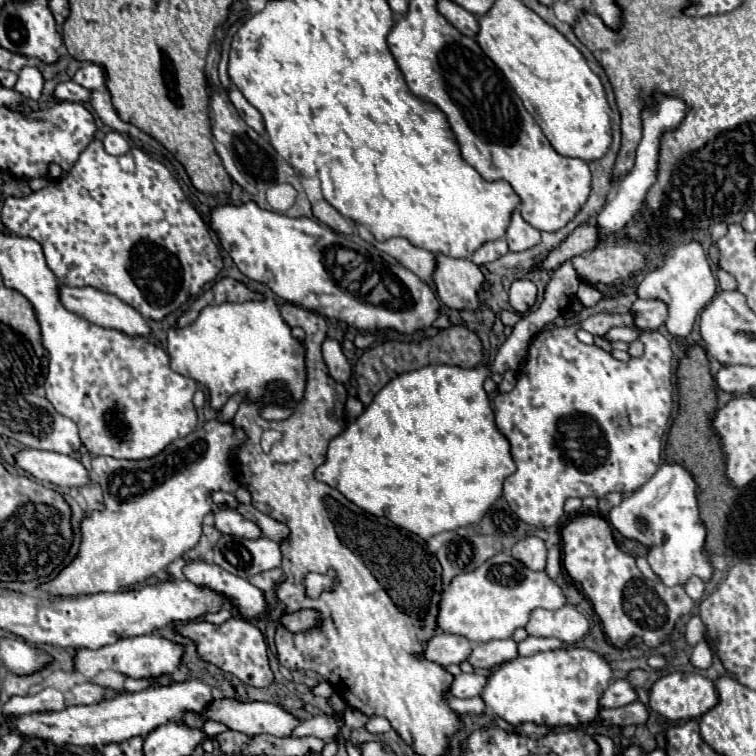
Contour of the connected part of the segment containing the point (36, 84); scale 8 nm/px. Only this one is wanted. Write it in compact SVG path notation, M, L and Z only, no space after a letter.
M25 66L19 72L19 80L13 88L15 92L19 92L25 100L39 100L41 90L43 90L43 76L35 66Z

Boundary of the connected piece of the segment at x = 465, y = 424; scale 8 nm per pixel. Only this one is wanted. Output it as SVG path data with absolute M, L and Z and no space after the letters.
M569 262L561 264L547 282L539 308L531 314L525 314L513 326L513 334L499 348L495 362L488 366L471 370L447 364L423 366L413 372L401 374L385 384L375 394L367 410L329 442L327 458L315 470L315 478L329 484L331 488L337 488L349 502L353 502L361 510L373 516L387 516L397 526L415 532L421 538L431 538L445 530L457 530L461 526L477 524L491 509L493 502L501 496L503 478L507 478L515 470L507 438L495 428L495 418L489 406L487 392L483 390L483 380L493 373L503 374L505 370L517 372L527 358L529 342L549 322L559 318L563 310L571 306L579 284L581 282L573 266Z

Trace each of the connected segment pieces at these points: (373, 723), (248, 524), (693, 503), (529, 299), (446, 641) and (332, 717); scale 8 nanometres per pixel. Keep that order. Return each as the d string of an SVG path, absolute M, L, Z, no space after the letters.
M373 716L373 718L369 718L369 722L367 722L365 728L367 728L367 732L371 732L371 734L383 734L383 732L391 730L391 724L389 724L387 718L377 718L377 716Z
M219 510L215 514L215 528L219 528L221 534L231 534L247 540L257 540L263 536L261 528L255 522L243 518L235 510Z
M663 464L647 484L623 498L623 502L609 512L609 522L619 534L639 540L649 548L647 560L665 586L683 584L691 574L701 580L711 578L709 558L703 552L705 528L699 520L695 490L697 484L683 466Z
M513 280L509 290L509 304L517 314L525 314L537 300L537 286L531 280Z
M439 632L427 642L427 648L417 656L447 666L447 664L461 664L463 660L467 660L469 654L471 654L469 640L465 640L463 636Z
M335 710L333 714L319 714L319 716L313 716L311 720L303 720L299 724L299 728L295 728L293 732L293 738L303 738L303 736L315 736L315 738L321 738L321 740L327 740L331 738L333 734L337 734L343 726L343 710Z

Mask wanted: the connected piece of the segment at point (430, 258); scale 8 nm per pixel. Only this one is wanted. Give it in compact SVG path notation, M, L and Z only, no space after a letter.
M357 224L357 234L365 242L371 242L377 250L381 250L381 252L393 256L395 260L399 260L405 268L409 268L413 274L417 274L423 282L431 282L431 272L435 268L433 252L413 246L407 238L389 238L385 242L377 242L371 236L371 232L365 226L361 226L361 224Z

